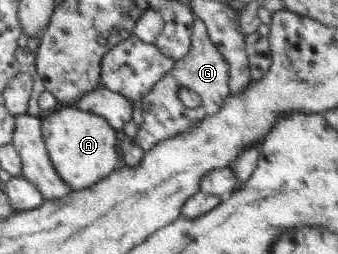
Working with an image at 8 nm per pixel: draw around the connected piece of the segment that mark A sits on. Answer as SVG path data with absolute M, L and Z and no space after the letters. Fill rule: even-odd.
M69 105L42 118L42 122L45 144L48 146L53 166L75 191L96 185L116 172L120 140L115 136L117 132L107 119Z

